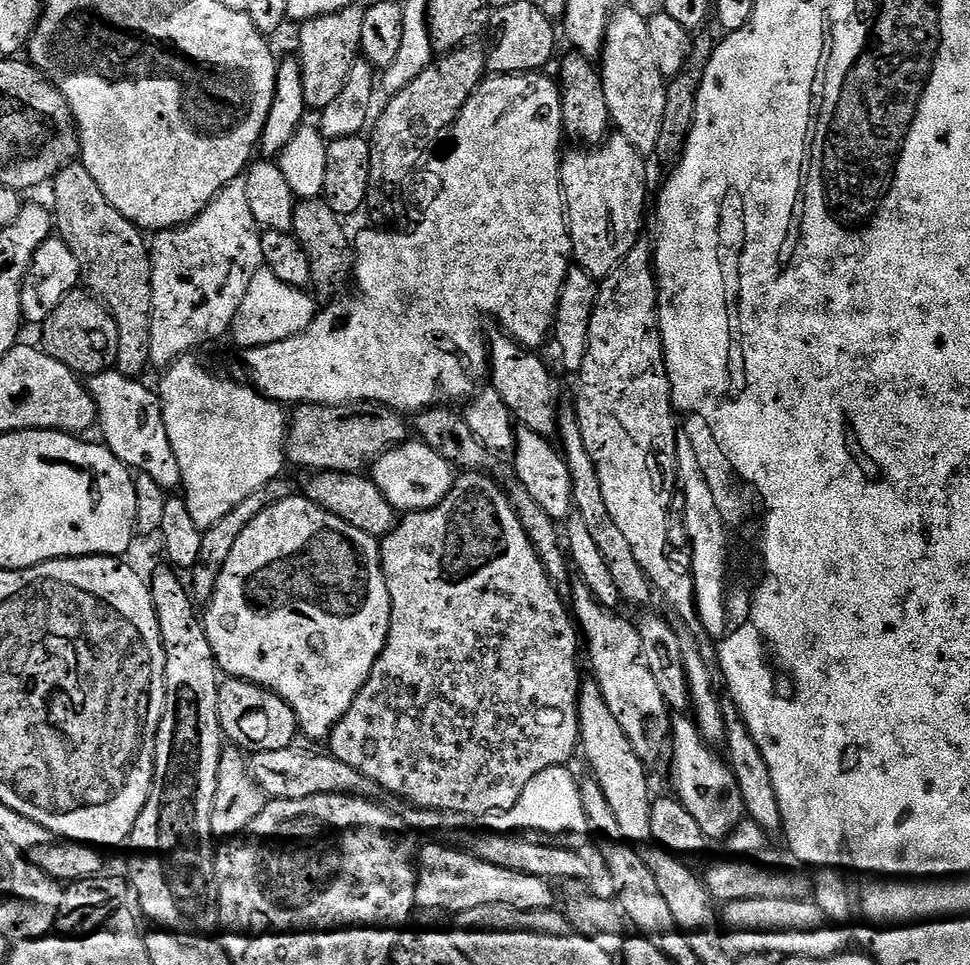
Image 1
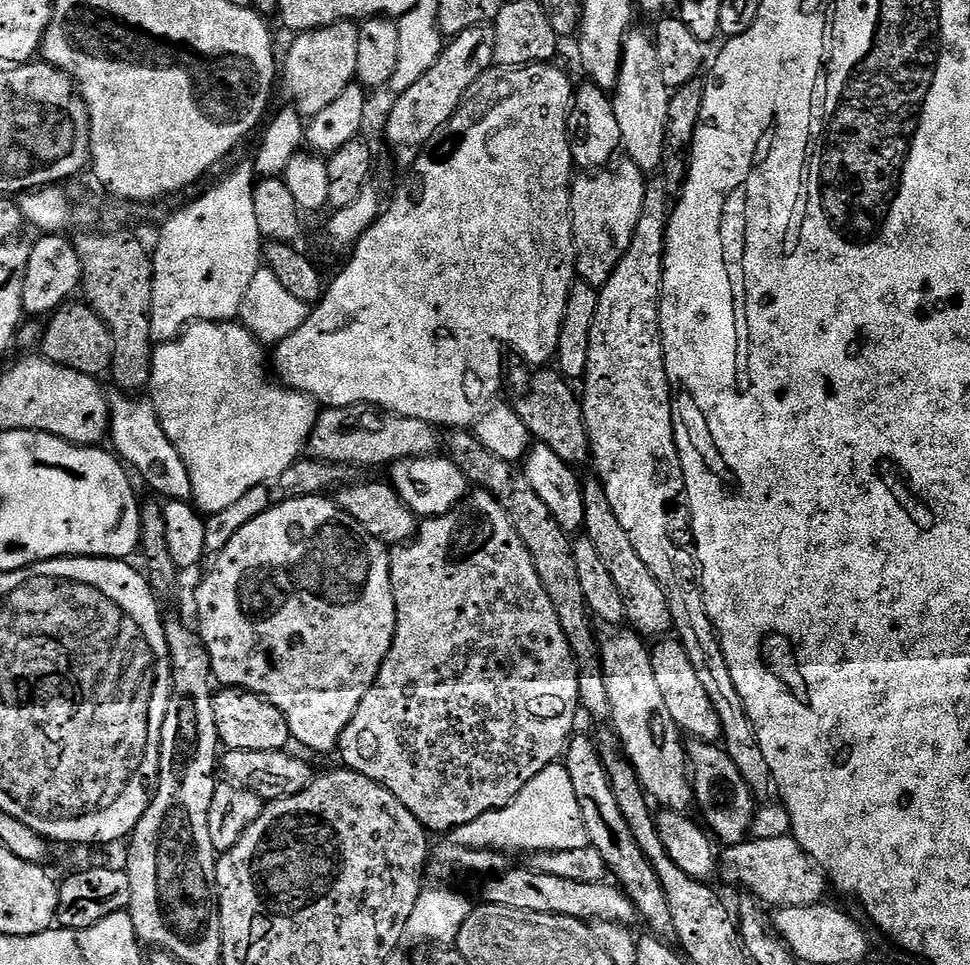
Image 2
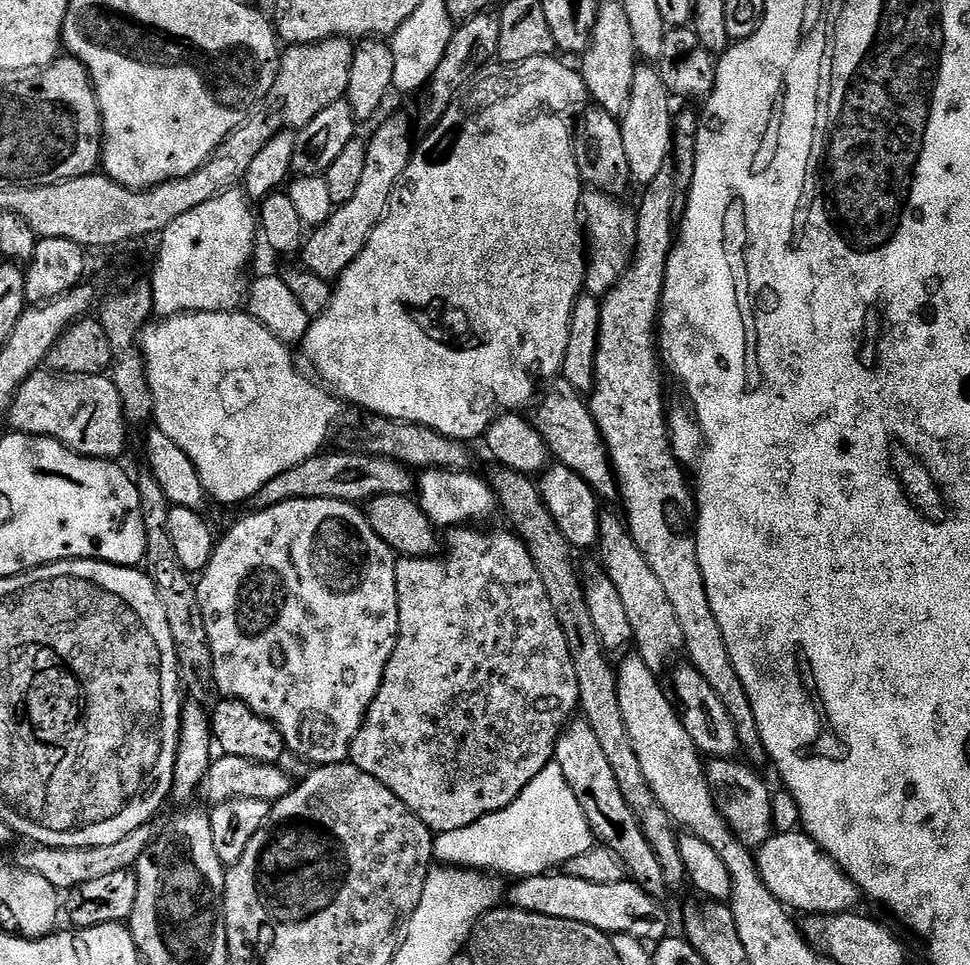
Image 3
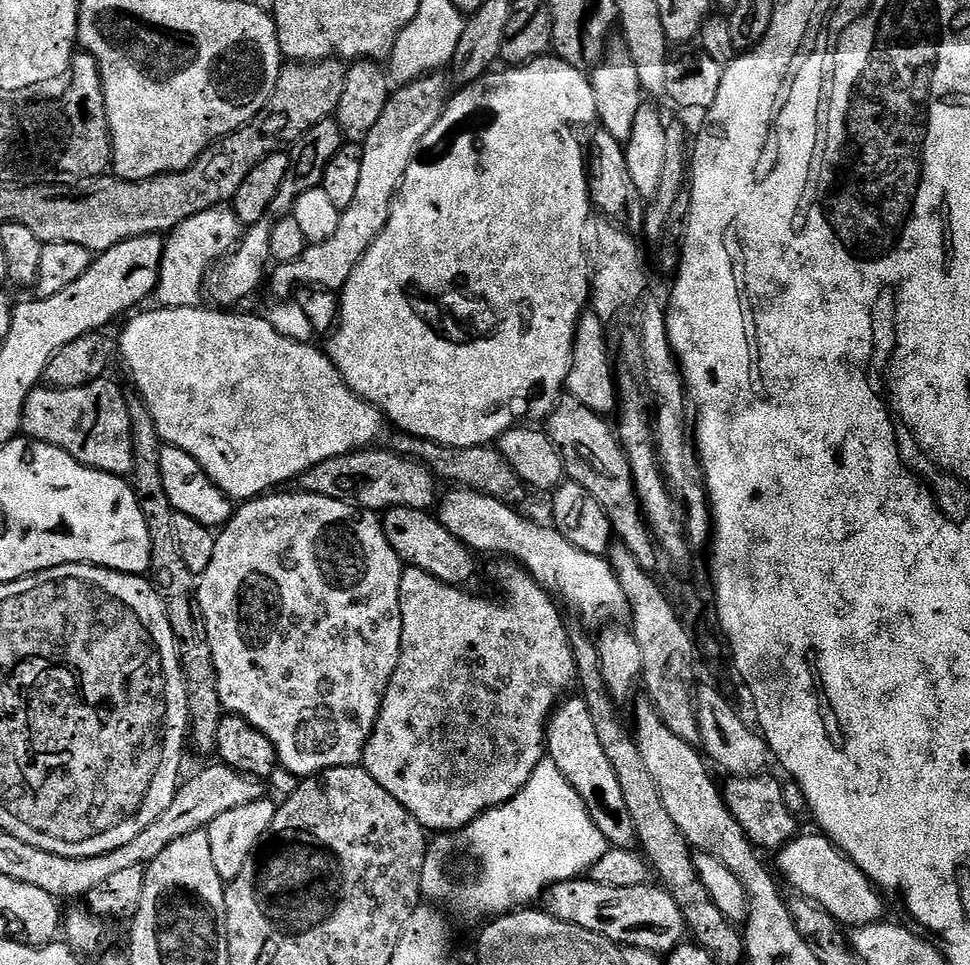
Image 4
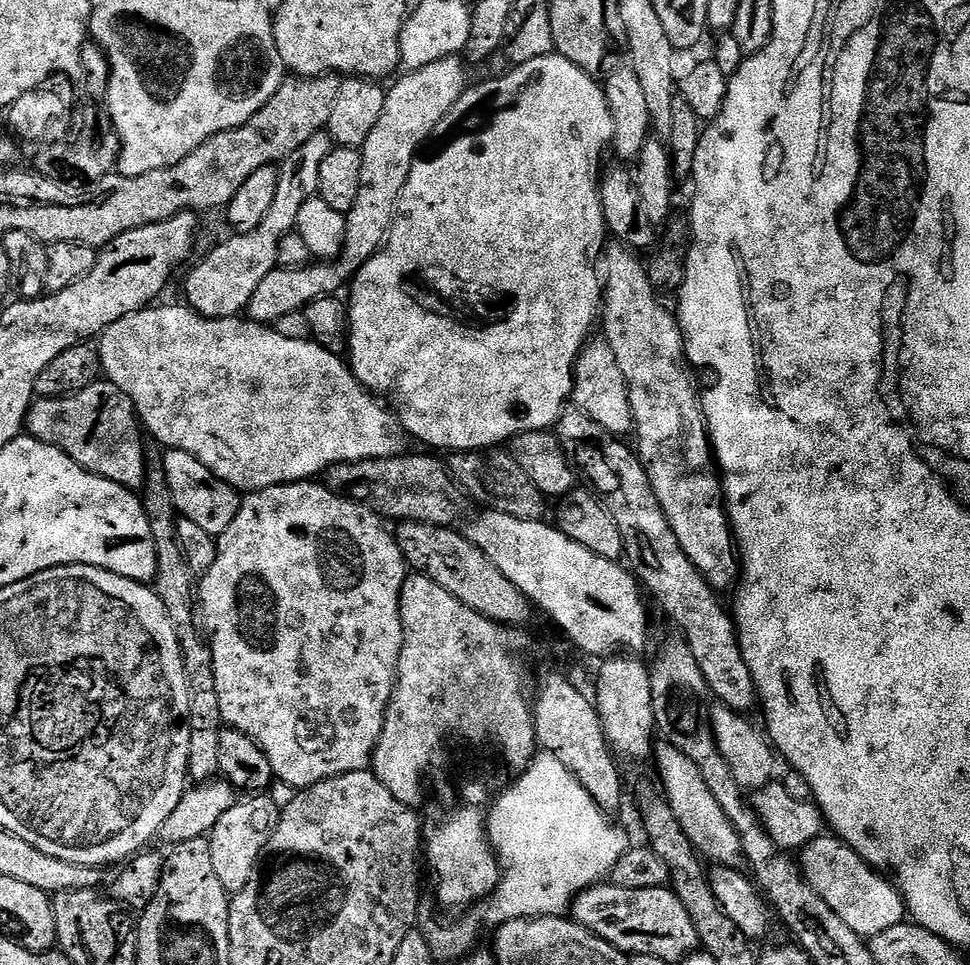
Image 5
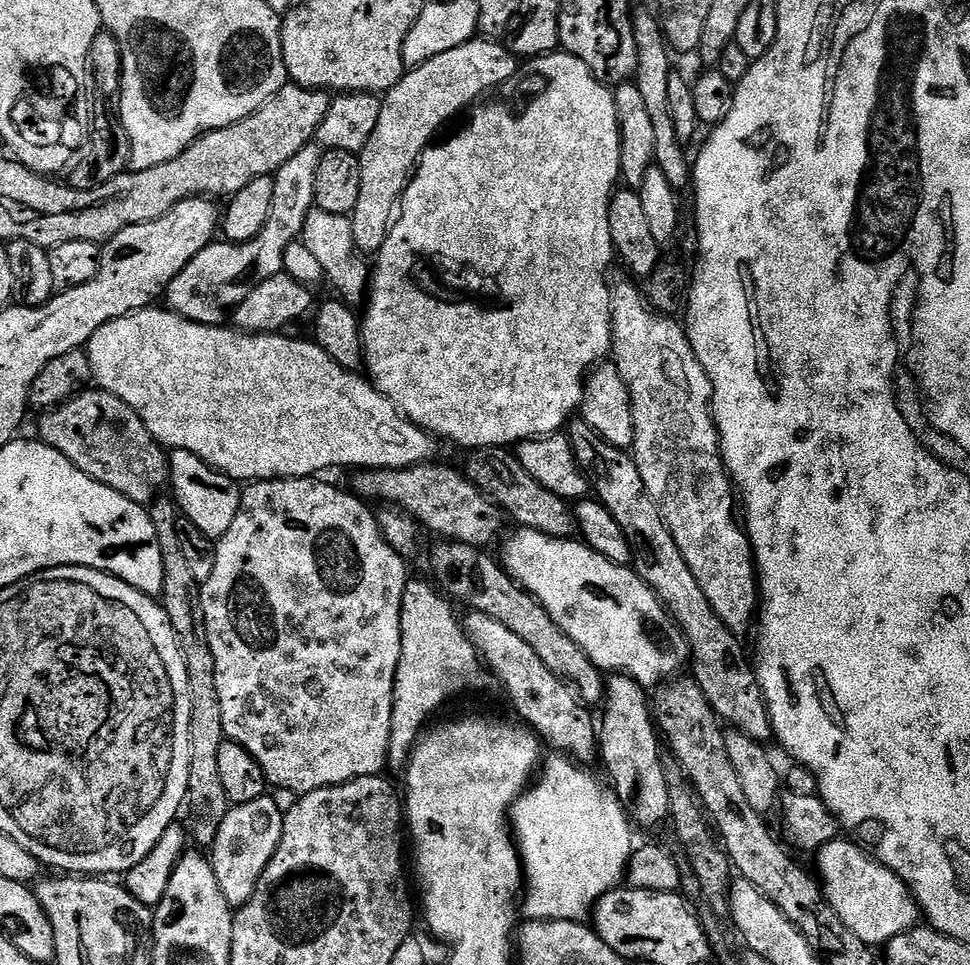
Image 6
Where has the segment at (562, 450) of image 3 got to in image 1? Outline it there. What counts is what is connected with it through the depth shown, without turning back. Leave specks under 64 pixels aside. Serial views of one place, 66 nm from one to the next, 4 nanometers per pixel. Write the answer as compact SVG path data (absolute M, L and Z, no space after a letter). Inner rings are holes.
M496 330L488 340L488 367L490 386L502 397L502 402L512 411L517 425L534 430L539 436L557 435L556 380L552 372L539 360L535 351L529 350L512 339L511 335Z

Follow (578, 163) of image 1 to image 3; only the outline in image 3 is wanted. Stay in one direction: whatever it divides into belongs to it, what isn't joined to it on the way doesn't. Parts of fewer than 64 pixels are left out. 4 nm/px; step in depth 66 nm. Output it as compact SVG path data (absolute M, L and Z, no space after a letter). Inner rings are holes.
M588 190L582 196L582 228L586 233L586 267L584 288L587 295L603 298L624 276L624 271L632 263L632 251L636 249L636 213L624 205L623 199L608 196L604 192Z

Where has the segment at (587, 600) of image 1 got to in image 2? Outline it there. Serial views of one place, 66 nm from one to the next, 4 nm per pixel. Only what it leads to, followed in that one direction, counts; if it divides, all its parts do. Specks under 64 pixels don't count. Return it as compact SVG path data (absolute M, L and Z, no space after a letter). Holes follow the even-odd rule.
M624 630L609 631L612 633L600 640L601 666L612 707L610 724L616 727L622 751L634 766L649 797L657 805L660 803L661 809L687 813L688 807L693 807L694 793L685 741L680 741L680 728L670 716L654 678L652 653L645 637L635 630L620 631Z

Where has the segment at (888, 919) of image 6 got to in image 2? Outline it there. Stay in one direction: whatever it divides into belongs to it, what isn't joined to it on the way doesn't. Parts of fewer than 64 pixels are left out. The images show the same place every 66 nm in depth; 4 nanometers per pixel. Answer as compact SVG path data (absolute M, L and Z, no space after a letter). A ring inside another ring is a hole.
M789 834L782 838L762 838L761 840L749 838L743 844L734 844L723 849L718 860L718 872L725 876L732 884L741 884L745 888L749 897L755 898L761 905L777 908L809 908L821 903L824 896L830 892L830 881L825 876L823 870L813 862L802 850L802 846L797 842L796 837Z

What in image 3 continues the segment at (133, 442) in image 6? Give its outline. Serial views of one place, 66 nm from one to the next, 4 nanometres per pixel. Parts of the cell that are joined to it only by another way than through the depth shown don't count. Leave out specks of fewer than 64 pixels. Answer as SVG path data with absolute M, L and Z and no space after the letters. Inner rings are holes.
M37 370L26 382L20 384L12 405L8 408L7 427L12 432L21 432L27 436L45 436L57 440L80 456L89 456L95 460L119 461L124 447L128 444L129 425L124 419L124 403L114 386L111 375L70 376L57 374L51 370Z

